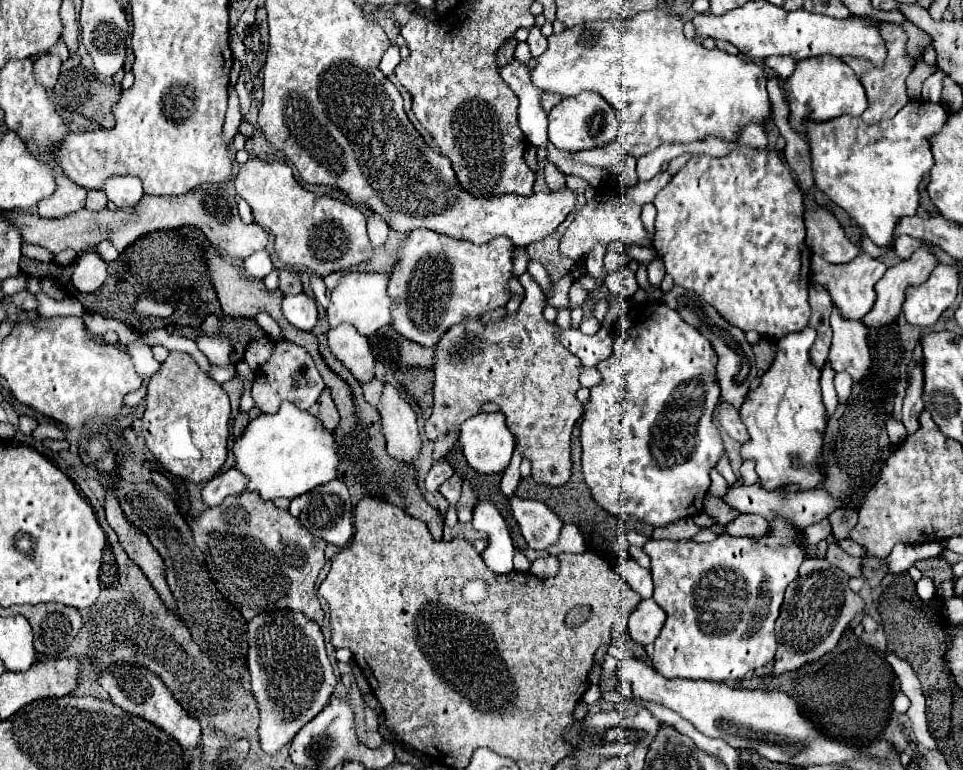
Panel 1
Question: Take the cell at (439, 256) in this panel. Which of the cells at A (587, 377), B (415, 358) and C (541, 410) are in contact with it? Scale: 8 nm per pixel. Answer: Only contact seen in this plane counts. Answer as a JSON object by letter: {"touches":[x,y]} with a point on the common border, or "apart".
{"A":"apart","B":{"touches":[418,343]},"C":{"touches":[456,324]}}

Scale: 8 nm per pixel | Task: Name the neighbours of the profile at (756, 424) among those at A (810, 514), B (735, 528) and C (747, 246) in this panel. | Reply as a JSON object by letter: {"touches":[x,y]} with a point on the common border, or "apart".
{"A":{"touches":[766,488]},"B":"apart","C":{"touches":[793,331]}}

